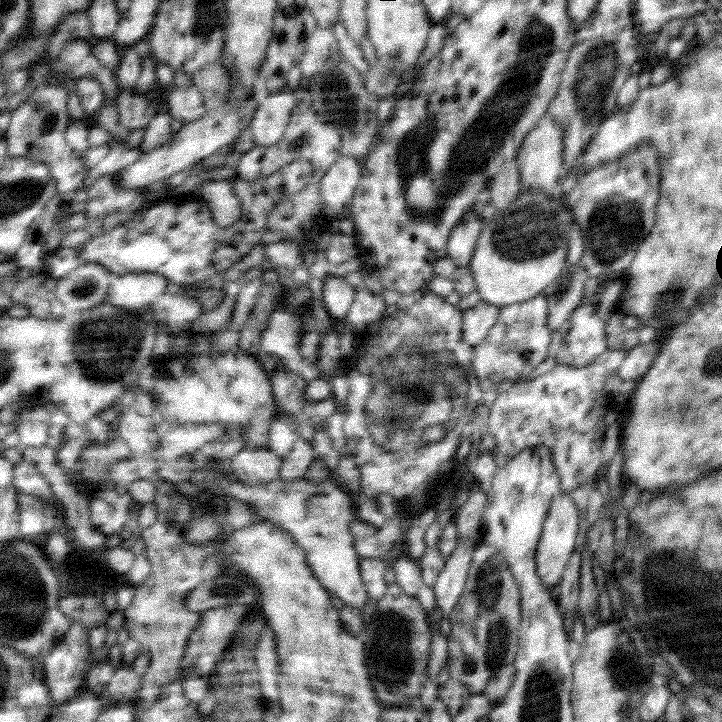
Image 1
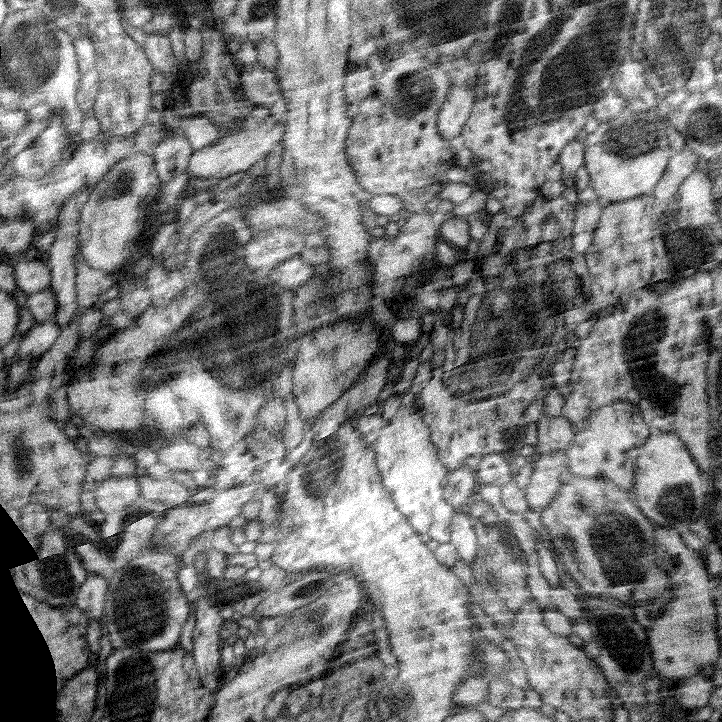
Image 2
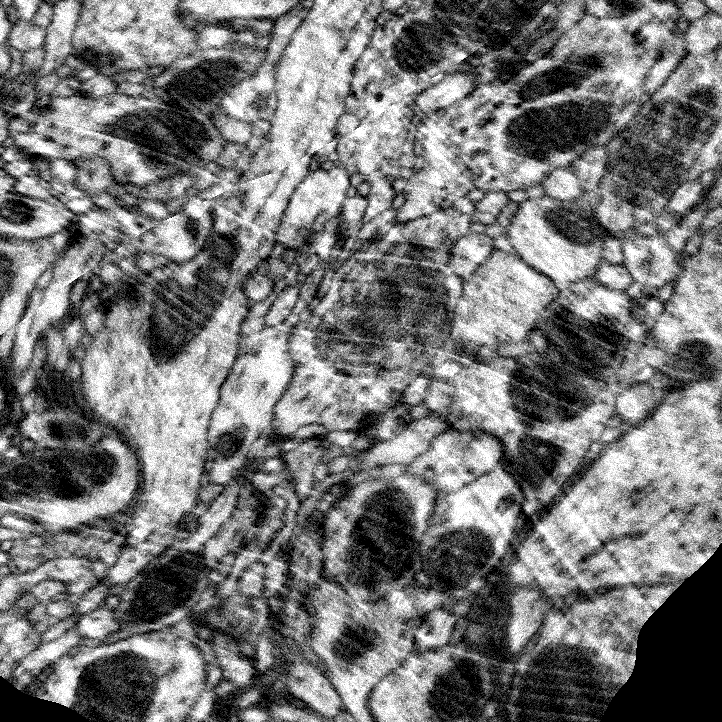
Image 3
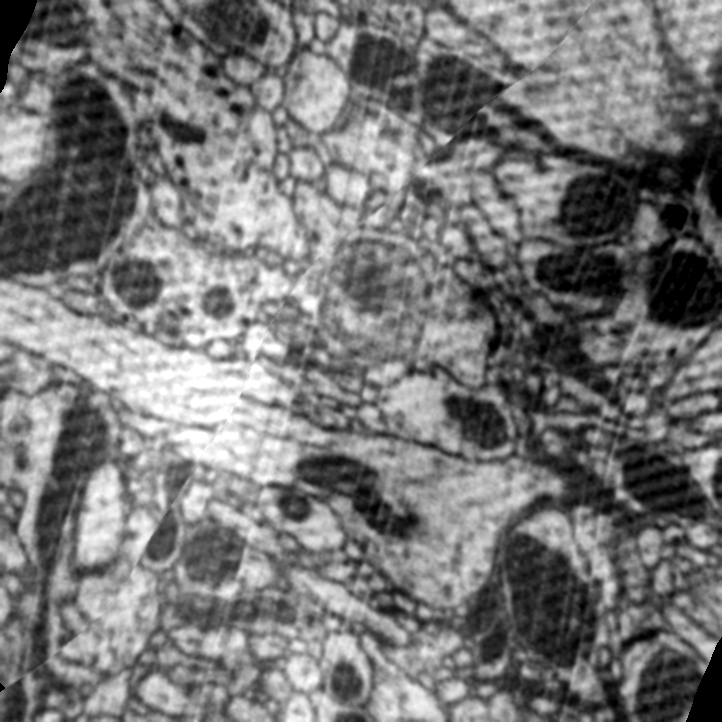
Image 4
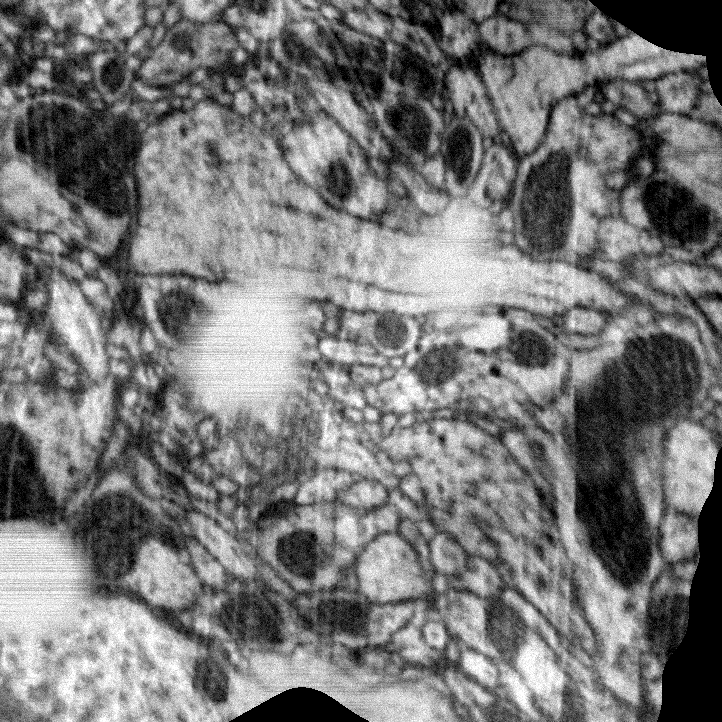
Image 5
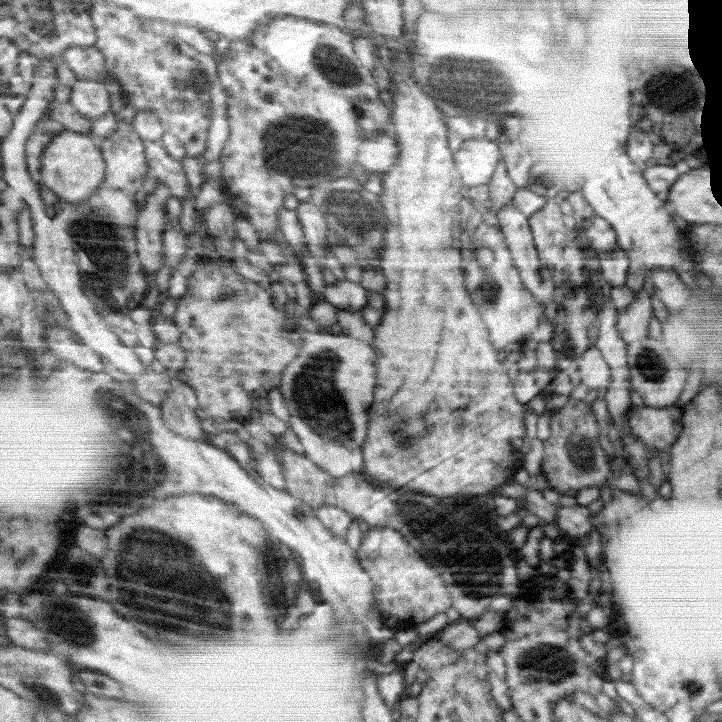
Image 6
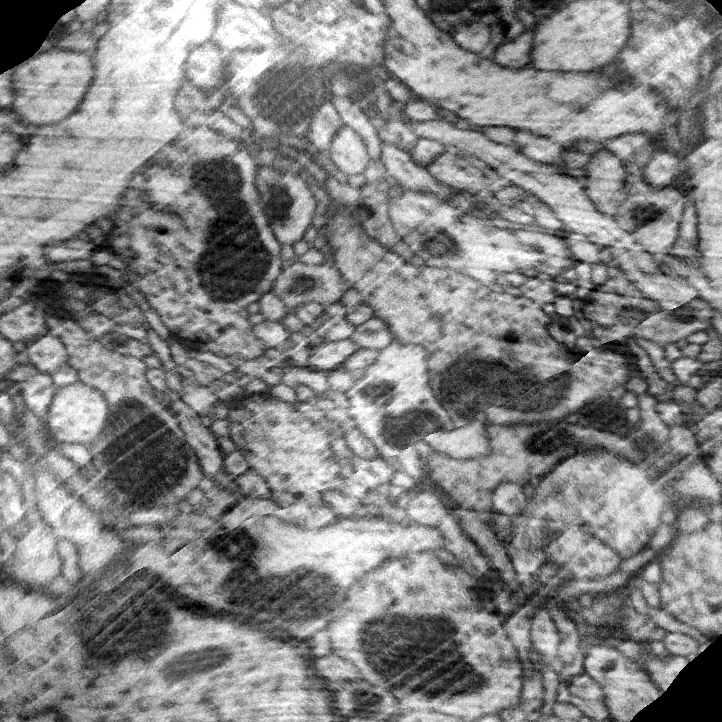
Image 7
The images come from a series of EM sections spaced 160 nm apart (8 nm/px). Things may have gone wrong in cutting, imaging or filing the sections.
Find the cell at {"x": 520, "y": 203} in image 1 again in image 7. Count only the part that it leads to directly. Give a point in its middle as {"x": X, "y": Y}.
{"x": 79, "y": 411}

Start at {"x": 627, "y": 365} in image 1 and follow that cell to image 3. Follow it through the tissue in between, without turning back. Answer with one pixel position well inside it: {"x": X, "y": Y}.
{"x": 633, "y": 402}

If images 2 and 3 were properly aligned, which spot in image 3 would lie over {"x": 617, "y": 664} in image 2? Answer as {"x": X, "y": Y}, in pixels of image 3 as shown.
{"x": 287, "y": 645}

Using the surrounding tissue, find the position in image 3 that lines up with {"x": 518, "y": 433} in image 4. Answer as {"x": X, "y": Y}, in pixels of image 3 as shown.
{"x": 225, "y": 461}

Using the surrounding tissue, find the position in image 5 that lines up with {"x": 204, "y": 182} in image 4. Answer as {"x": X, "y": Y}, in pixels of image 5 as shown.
{"x": 480, "y": 452}

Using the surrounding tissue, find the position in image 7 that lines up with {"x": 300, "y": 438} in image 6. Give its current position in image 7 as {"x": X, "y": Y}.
{"x": 449, "y": 456}

